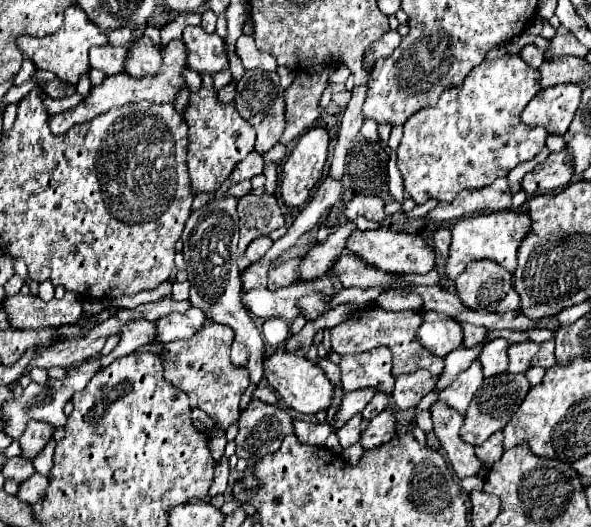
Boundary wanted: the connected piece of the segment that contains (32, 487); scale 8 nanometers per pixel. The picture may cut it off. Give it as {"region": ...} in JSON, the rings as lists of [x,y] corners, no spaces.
{"region":[[[34,473],[30,479],[26,479],[26,483],[20,485],[18,499],[34,505],[34,503],[38,503],[38,501],[44,499],[44,493],[46,493],[48,485],[50,485],[48,477],[44,477],[44,475],[40,475],[40,473]]]}

